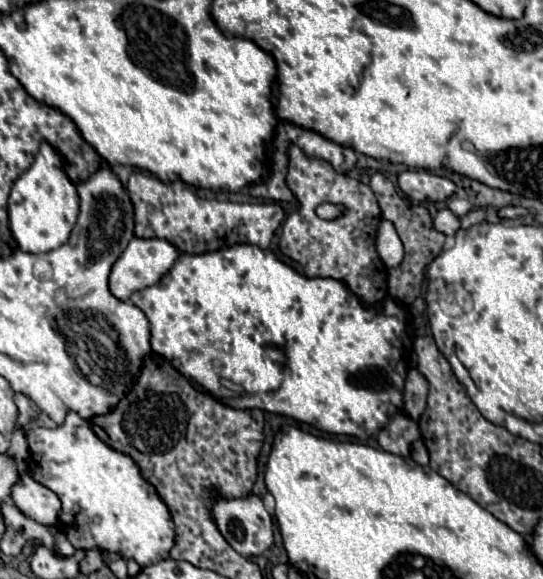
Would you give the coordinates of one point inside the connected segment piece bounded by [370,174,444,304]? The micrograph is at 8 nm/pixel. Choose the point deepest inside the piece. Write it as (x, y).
(422, 243)

